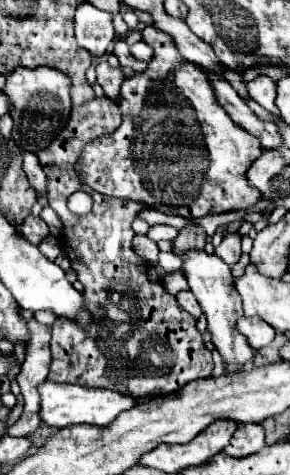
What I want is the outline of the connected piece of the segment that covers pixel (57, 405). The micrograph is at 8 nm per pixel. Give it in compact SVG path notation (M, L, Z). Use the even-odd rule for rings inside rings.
M52 381L42 383L38 387L38 391L40 391L40 397L42 397L42 411L40 411L42 421L50 427L56 427L56 429L64 429L64 427L76 425L76 423L106 427L122 411L128 411L138 403L136 397L122 395L122 393L116 393L116 391L88 389L88 387L82 387L82 385L66 385L66 383L52 383Z

